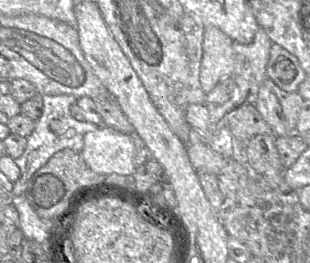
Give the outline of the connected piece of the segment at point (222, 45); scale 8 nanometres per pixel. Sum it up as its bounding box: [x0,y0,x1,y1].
[200,26,234,94]

